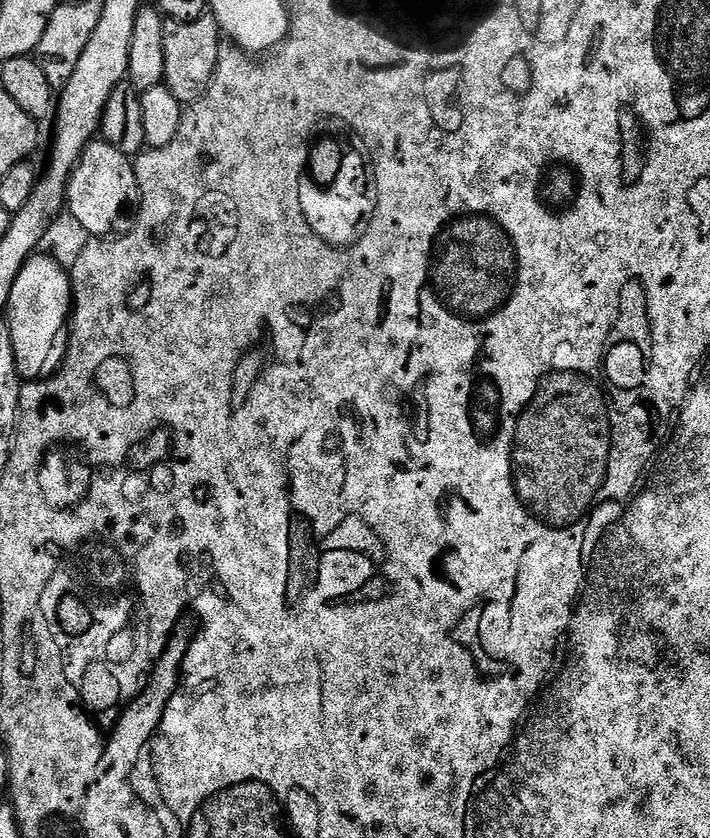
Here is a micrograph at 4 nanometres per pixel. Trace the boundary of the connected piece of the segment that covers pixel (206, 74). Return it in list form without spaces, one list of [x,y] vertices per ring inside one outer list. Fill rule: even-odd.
[[[211,14],[196,20],[172,22],[164,29],[162,54],[164,55],[164,78],[162,83],[170,94],[178,98],[181,106],[187,106],[202,98],[204,91],[212,85],[218,66],[218,54],[222,43],[222,33]]]

